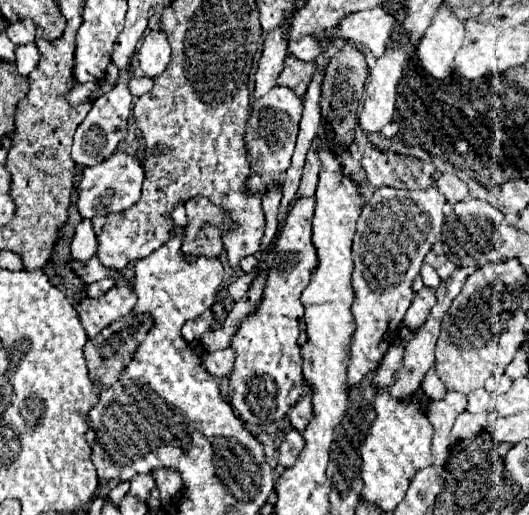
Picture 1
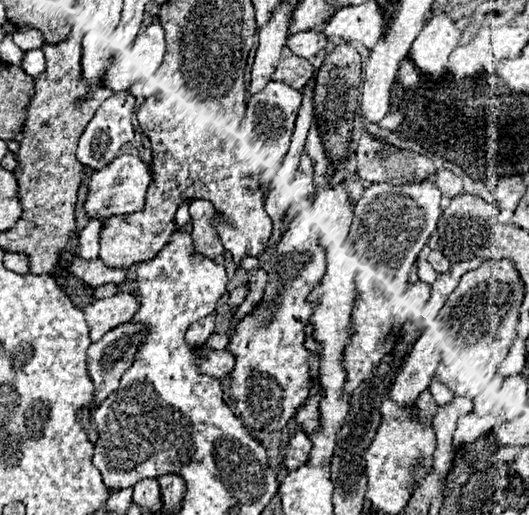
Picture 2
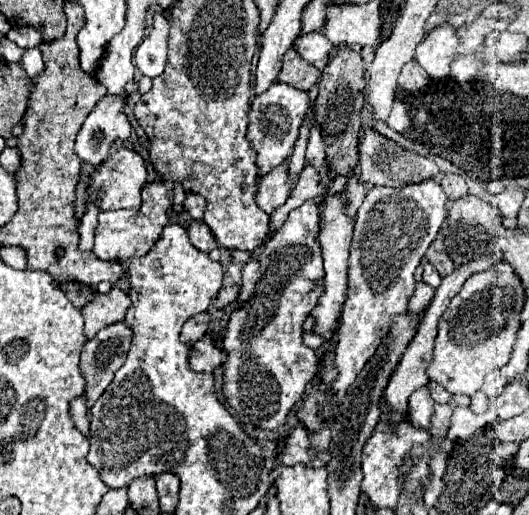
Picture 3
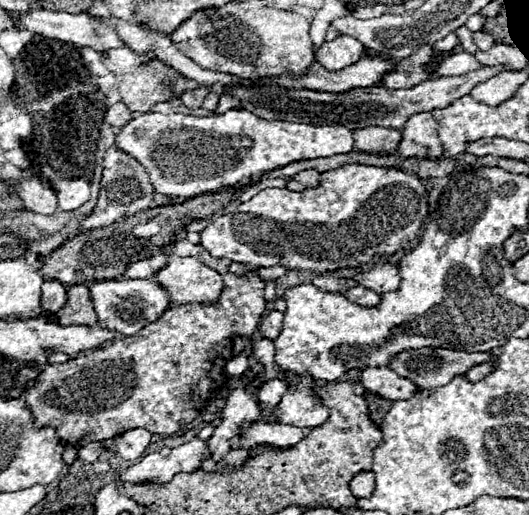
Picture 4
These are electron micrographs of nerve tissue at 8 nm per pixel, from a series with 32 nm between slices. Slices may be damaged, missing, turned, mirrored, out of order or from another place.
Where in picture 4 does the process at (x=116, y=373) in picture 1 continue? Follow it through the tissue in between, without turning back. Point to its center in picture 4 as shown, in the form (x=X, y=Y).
(x=427, y=367)

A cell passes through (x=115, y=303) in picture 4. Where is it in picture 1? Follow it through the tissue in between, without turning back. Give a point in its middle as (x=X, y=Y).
(x=271, y=136)

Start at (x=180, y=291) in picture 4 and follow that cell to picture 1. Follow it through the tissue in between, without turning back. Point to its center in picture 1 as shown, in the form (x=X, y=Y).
(x=271, y=202)

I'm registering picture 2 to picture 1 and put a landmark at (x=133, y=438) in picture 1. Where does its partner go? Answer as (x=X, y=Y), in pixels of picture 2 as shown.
(x=137, y=442)

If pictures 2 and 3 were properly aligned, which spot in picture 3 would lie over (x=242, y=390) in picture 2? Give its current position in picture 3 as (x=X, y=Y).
(x=238, y=386)

